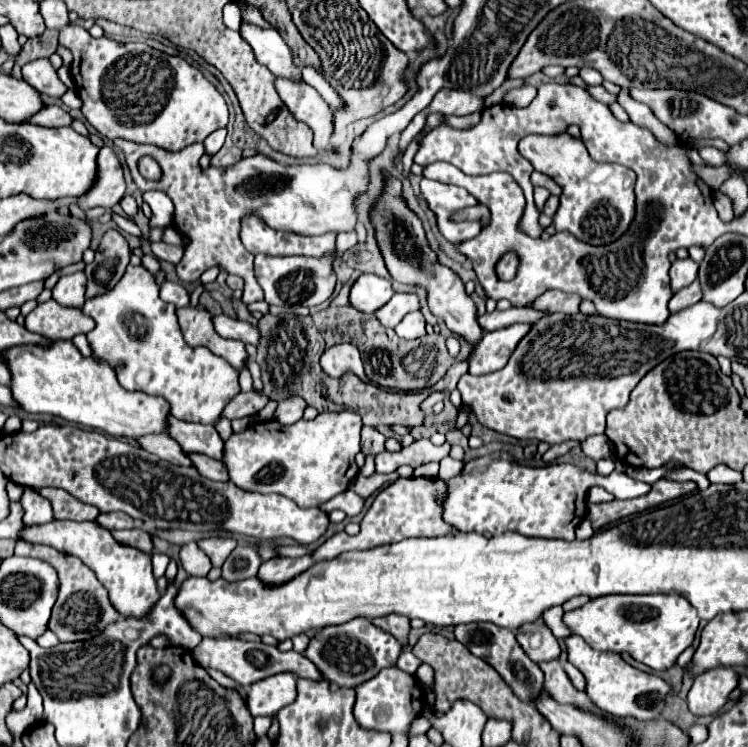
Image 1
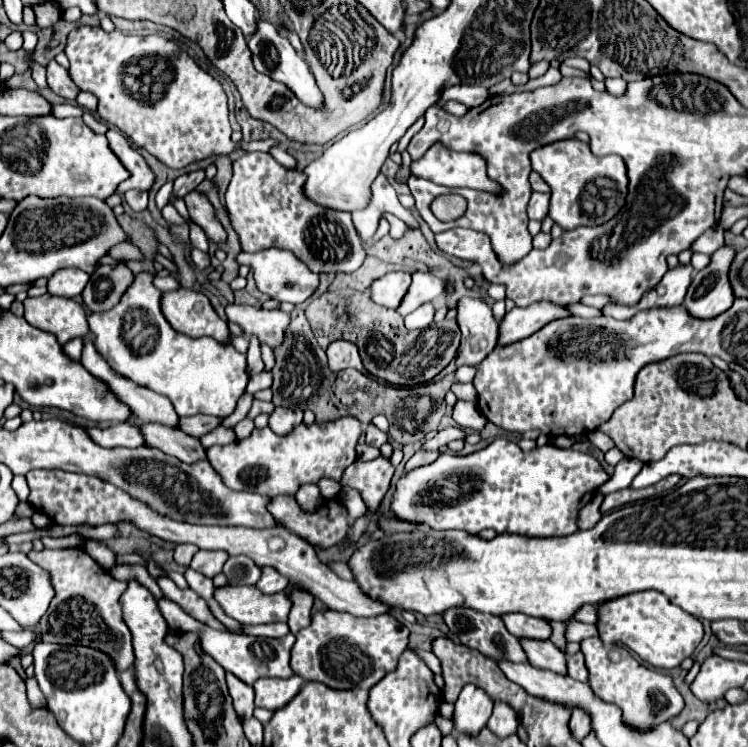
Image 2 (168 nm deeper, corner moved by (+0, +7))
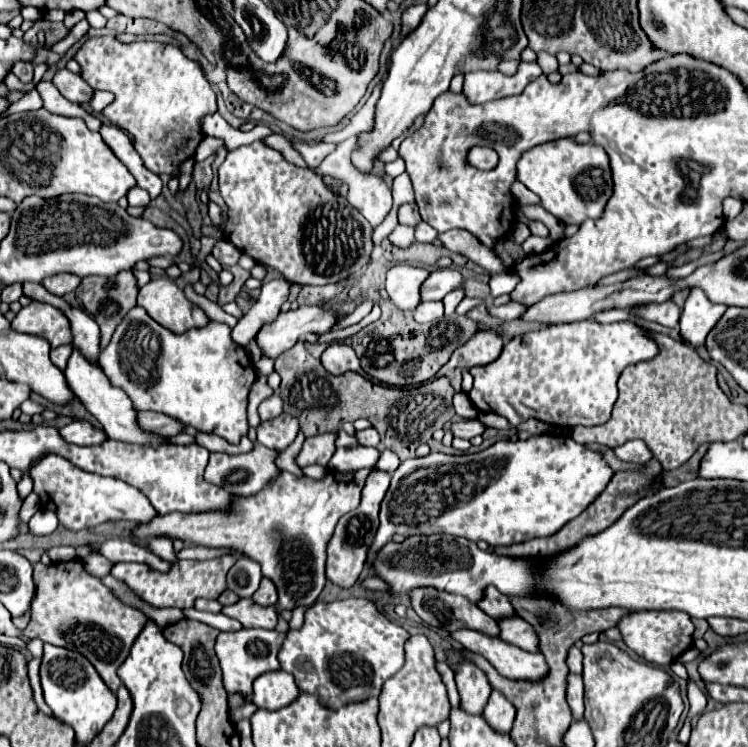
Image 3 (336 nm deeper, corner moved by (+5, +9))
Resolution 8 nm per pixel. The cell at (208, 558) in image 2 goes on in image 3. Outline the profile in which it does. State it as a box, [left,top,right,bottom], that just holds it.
[111,557,235,609]

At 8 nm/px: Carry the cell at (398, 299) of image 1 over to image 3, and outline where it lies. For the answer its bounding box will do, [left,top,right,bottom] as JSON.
[421,269,463,301]

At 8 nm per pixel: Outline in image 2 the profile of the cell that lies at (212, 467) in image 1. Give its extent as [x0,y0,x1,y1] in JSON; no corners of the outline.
[142,423,208,463]

